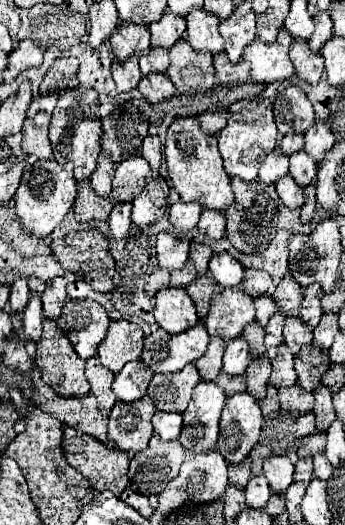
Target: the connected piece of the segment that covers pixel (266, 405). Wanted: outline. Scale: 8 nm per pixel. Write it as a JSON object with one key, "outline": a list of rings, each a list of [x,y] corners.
{"outline":[[[269,384],[267,386],[267,396],[259,402],[261,404],[261,410],[263,410],[263,414],[267,416],[267,414],[271,414],[271,412],[275,412],[277,408],[279,408],[279,400],[277,400],[277,390]]]}

